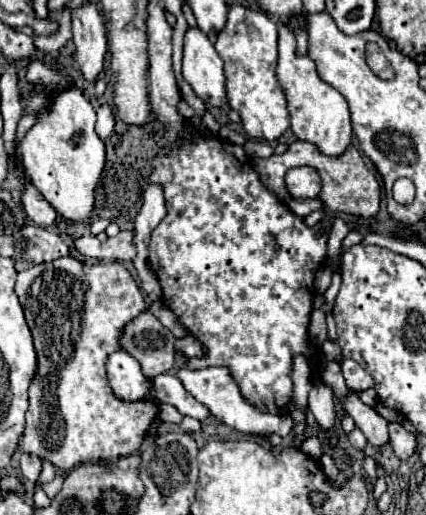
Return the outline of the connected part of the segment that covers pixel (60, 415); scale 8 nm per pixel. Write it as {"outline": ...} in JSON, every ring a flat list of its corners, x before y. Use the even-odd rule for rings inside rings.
{"outline":[[58,258,48,264,36,264,18,272,16,294,26,314,26,322,34,336,38,352,38,370,30,386,30,408,26,412,26,430,20,438,22,454,34,454,48,460,62,472,70,472,88,462,116,462,124,456,136,454,142,436,158,414,154,402,122,402,118,400,108,382,104,362,106,356,118,350,122,326,146,310,146,300,130,272,120,262,86,264,76,258]]}

